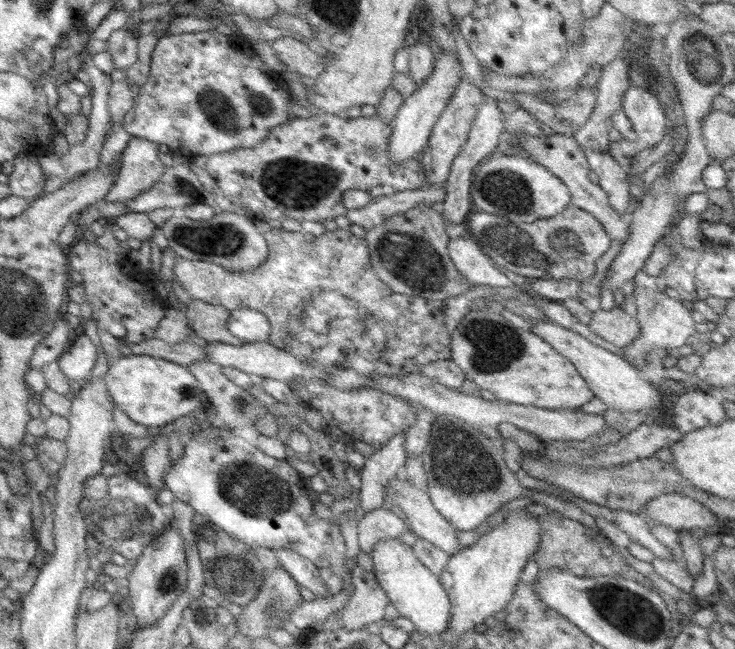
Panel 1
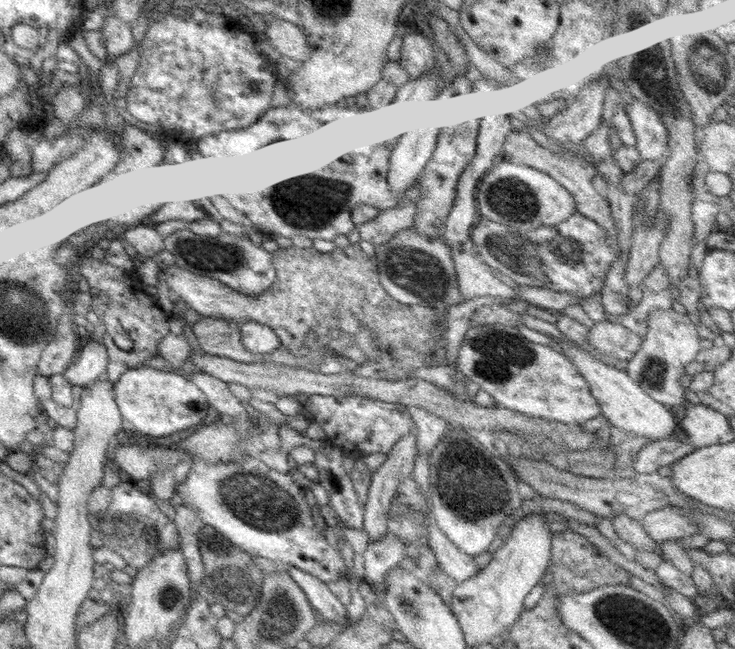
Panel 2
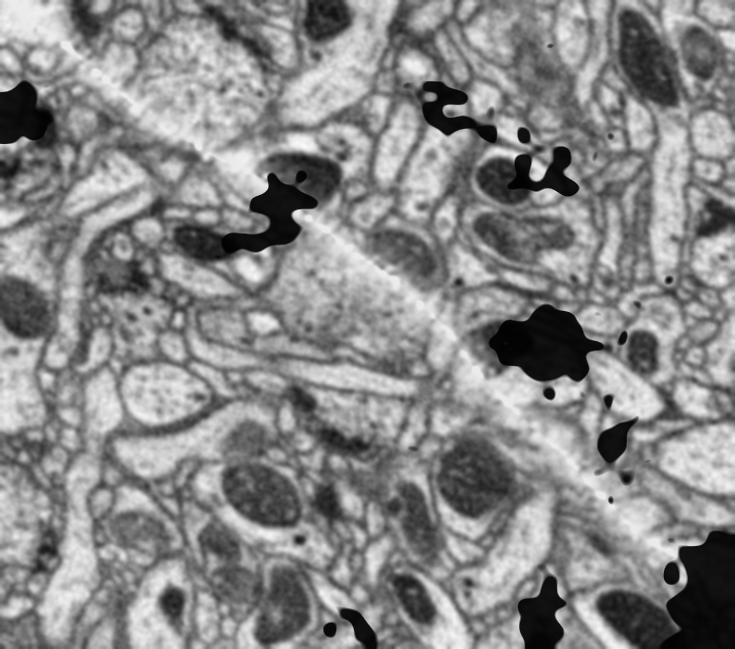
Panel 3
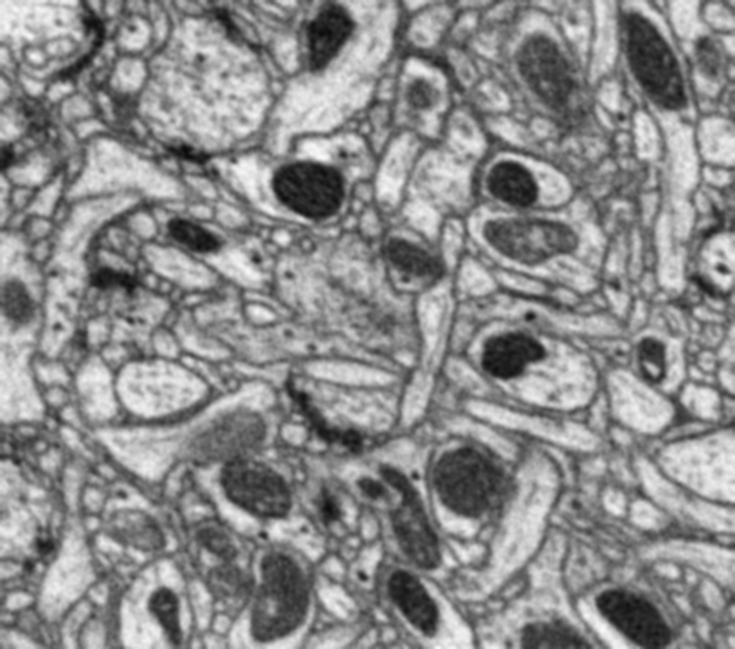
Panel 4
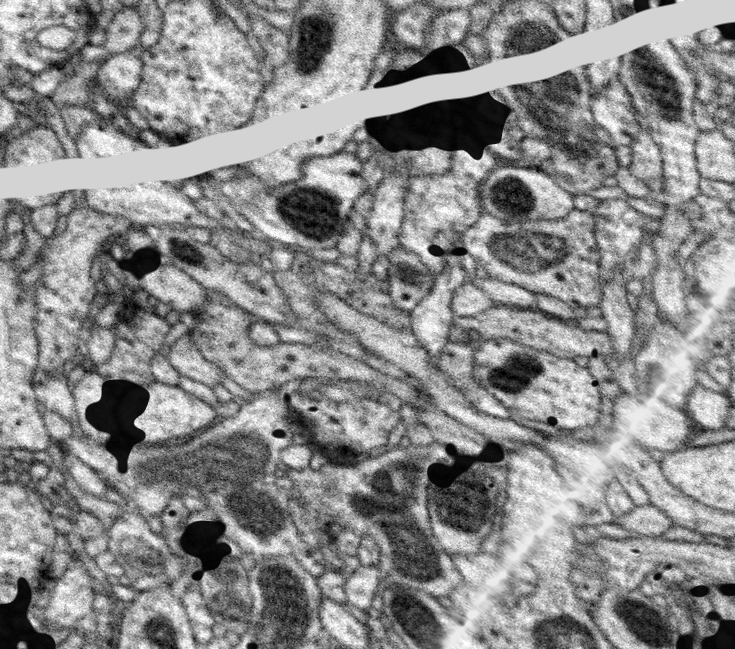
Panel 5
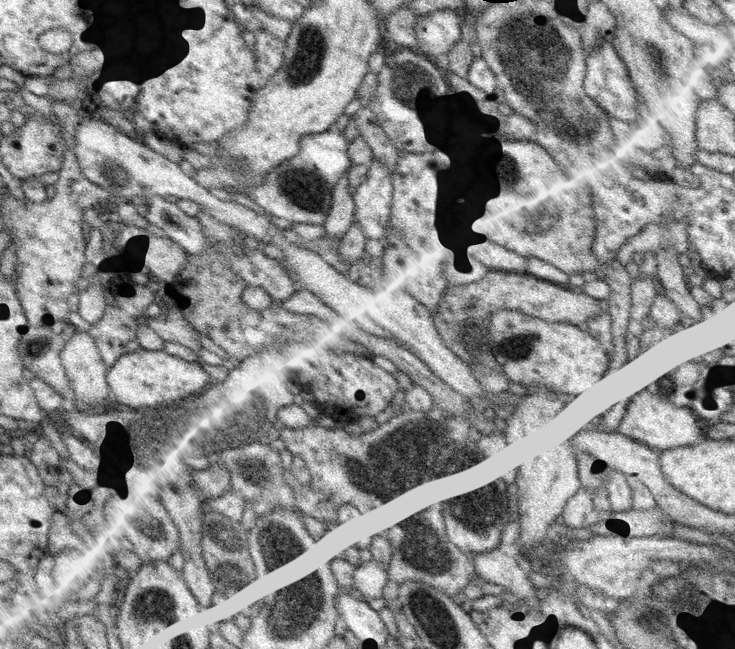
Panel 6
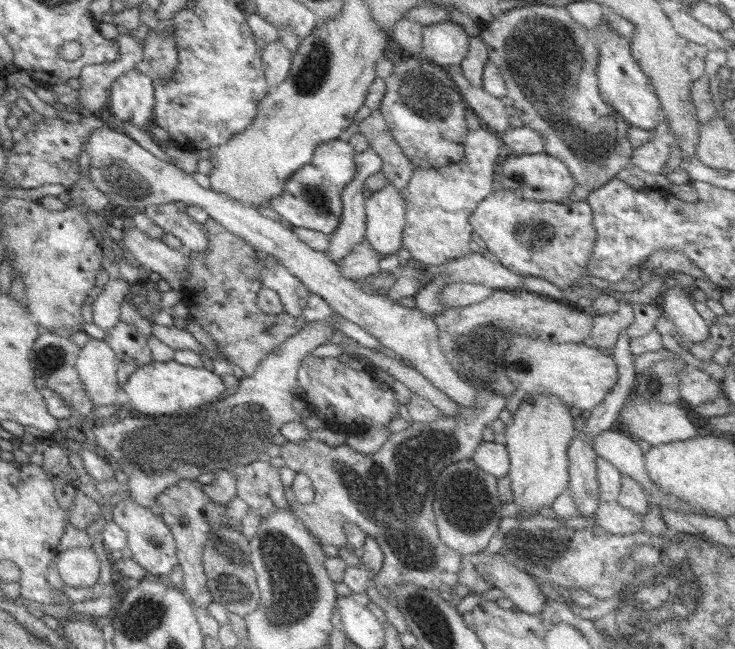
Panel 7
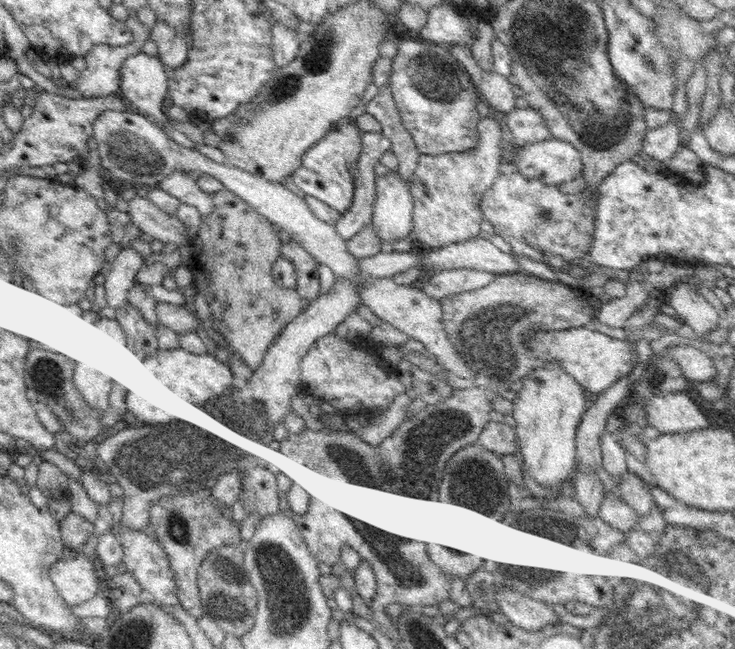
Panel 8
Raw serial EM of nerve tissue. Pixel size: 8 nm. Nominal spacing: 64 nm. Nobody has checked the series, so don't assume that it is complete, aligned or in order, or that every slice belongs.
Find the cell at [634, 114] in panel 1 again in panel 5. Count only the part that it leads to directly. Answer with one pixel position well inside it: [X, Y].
[646, 165]

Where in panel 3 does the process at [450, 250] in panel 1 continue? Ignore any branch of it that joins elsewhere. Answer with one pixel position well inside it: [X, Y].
[463, 272]

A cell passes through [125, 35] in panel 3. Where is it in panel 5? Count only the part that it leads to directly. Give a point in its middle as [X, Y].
[122, 34]

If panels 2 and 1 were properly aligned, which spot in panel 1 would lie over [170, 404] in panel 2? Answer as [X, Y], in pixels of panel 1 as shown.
[165, 391]

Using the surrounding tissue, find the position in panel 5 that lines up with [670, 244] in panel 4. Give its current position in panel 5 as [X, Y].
[667, 255]

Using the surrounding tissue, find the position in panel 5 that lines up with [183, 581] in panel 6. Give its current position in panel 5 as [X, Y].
[181, 613]

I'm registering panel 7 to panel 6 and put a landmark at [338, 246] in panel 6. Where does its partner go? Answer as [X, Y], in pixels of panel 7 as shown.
[349, 254]

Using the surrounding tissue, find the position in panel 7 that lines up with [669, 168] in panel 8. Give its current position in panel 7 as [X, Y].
[662, 184]

